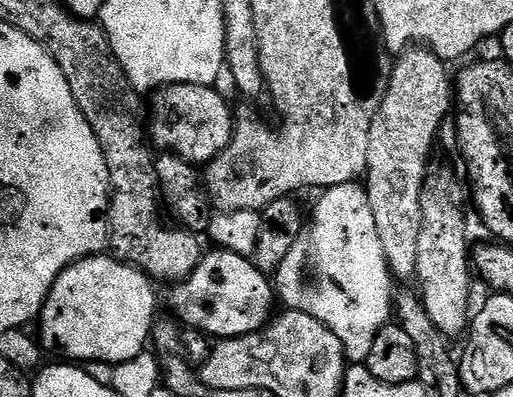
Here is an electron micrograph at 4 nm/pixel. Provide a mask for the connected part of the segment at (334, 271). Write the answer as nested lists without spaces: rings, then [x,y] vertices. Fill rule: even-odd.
[[[360,182],[344,183],[322,190],[320,195],[321,200],[313,215],[311,211],[311,222],[307,227],[309,255],[305,252],[304,242],[297,243],[295,249],[287,253],[287,261],[283,261],[275,273],[275,291],[288,310],[314,315],[320,323],[332,329],[335,337],[343,341],[350,364],[364,364],[371,353],[377,331],[390,322],[395,307],[395,279],[385,260],[383,245],[379,245],[379,233],[375,229],[375,213],[371,213],[368,190]],[[308,267],[313,270],[313,287],[305,280],[305,270]]]

